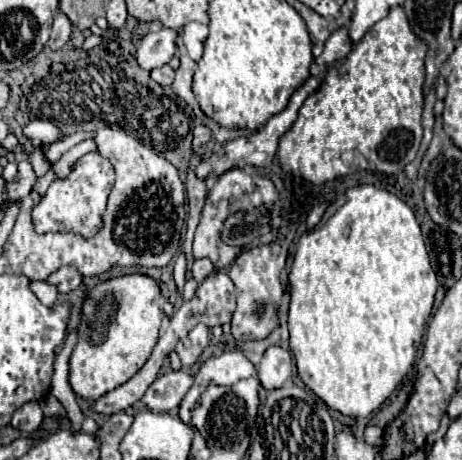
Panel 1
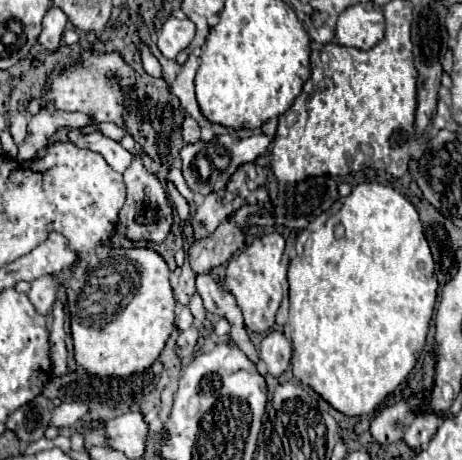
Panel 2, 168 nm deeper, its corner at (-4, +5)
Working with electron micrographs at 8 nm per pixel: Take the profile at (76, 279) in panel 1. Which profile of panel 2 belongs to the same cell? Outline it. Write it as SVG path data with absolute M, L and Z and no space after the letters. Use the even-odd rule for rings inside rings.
M42 276L42 278L36 278L32 282L28 298L40 314L46 314L52 308L54 300L56 300L56 290L58 290L56 278L54 276Z

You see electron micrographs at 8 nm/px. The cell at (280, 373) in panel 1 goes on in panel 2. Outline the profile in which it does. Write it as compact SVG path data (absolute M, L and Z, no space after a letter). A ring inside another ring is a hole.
M280 330L268 332L266 338L262 340L262 346L260 346L260 358L266 362L268 374L278 378L290 366L292 344L288 342L288 338Z

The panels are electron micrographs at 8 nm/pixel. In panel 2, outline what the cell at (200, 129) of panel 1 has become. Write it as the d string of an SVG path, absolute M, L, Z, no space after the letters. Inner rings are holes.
M186 118L182 124L182 136L186 142L194 144L200 140L200 124L194 118Z

